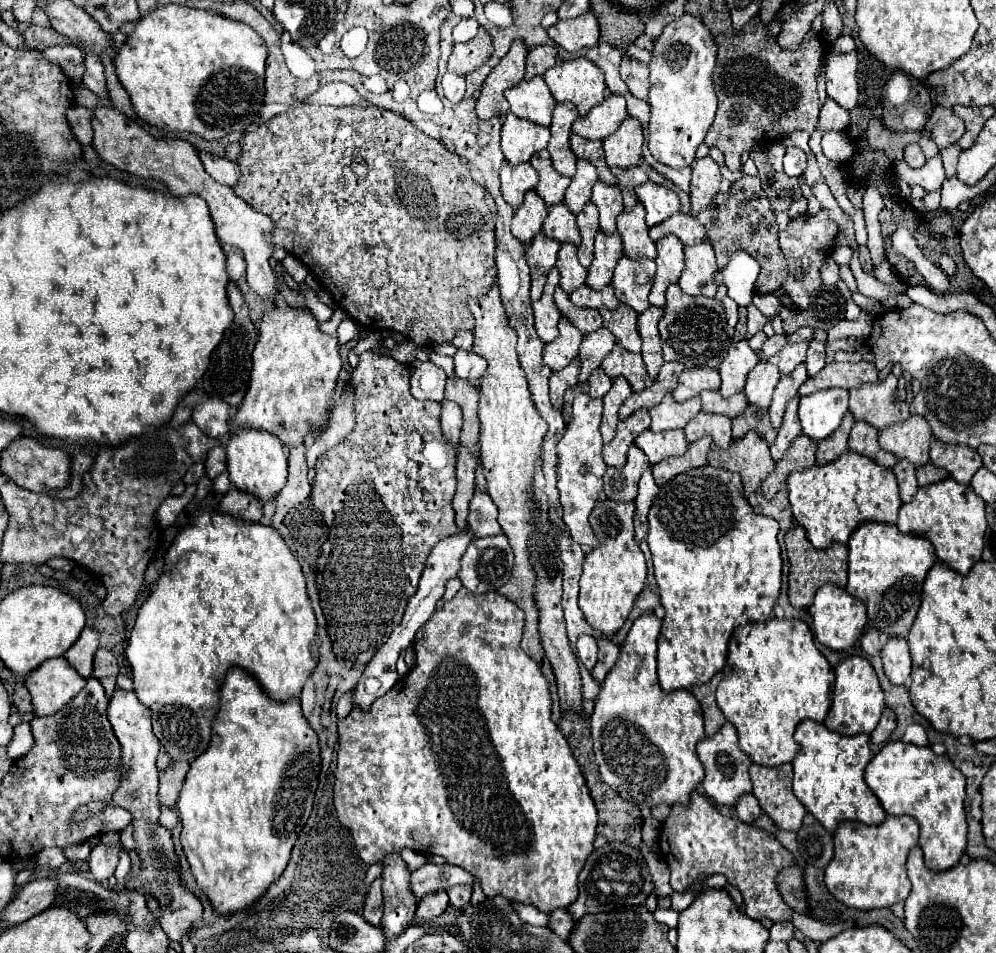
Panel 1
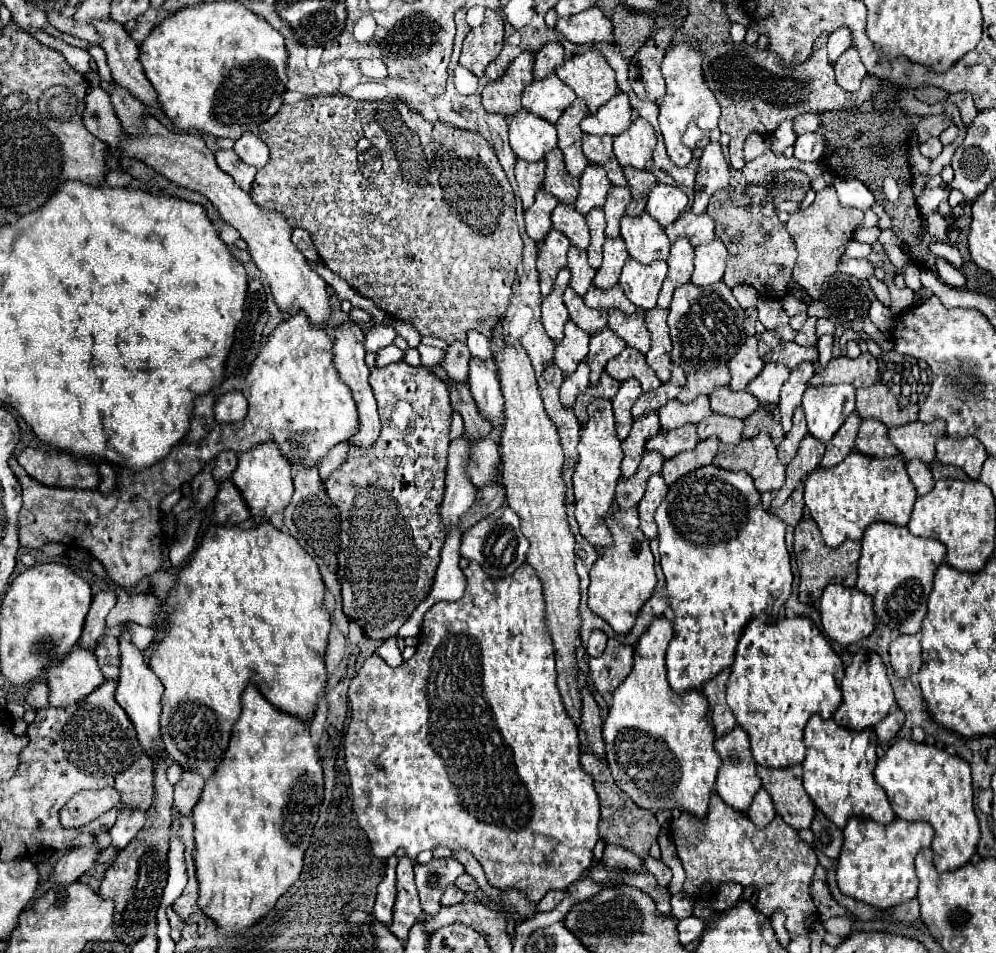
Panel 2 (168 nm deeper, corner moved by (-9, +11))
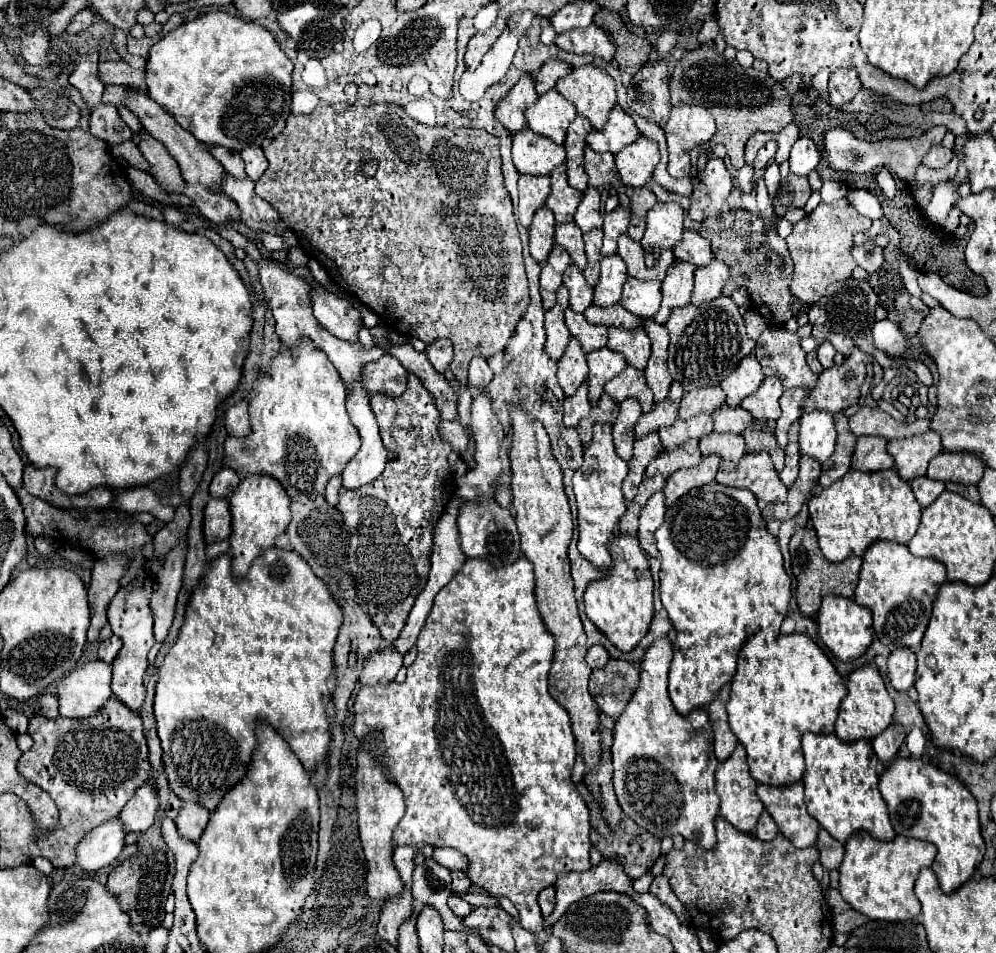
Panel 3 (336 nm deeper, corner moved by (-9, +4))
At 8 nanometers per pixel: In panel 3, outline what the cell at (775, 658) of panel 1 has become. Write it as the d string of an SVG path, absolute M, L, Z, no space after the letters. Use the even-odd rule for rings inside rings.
M751 636L739 652L737 672L731 682L731 700L727 704L729 724L747 750L751 776L767 786L799 782L805 768L801 736L805 732L831 734L845 694L843 678L809 636L779 636L771 644Z

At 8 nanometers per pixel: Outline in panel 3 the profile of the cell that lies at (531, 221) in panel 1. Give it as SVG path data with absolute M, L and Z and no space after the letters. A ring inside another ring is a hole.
M541 208L535 212L533 224L529 228L529 252L533 260L543 264L553 248L553 234L555 234L555 218L549 208Z

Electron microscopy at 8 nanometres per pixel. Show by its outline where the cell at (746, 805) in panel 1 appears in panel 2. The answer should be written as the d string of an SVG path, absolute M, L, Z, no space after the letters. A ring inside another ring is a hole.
M765 789L757 791L747 815L757 827L765 827L771 823L771 819L775 817L775 807L773 807L773 801Z

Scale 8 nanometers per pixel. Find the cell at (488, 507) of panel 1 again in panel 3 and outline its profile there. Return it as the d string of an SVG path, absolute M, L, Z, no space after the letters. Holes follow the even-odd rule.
M439 420L439 422L437 422L437 428L439 428L439 432L441 432L441 438L443 438L457 454L463 454L463 452L467 450L467 444L469 444L467 428L461 426L459 420L453 420L453 422Z

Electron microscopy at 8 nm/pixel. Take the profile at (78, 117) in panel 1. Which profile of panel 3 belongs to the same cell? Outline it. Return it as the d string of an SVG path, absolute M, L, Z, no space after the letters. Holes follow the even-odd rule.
M99 104L91 112L91 134L109 144L131 140L131 128L123 124L117 108L113 108L111 104Z

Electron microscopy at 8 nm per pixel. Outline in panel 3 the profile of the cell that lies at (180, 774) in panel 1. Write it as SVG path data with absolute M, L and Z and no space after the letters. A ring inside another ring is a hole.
M183 804L179 816L177 816L177 832L183 840L197 842L201 834L205 832L205 824L209 822L209 812L201 808L199 804Z

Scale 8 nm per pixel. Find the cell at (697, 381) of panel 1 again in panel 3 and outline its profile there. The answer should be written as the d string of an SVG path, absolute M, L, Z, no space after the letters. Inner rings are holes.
M719 386L715 388L697 388L683 394L681 406L679 406L679 418L687 420L691 416L697 416L701 412L713 412L725 404L725 394Z

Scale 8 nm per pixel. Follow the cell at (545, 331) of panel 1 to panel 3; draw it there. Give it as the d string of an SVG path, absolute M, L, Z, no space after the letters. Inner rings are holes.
M561 286L557 290L557 304L545 312L545 330L547 330L547 342L545 342L545 354L551 360L559 360L567 348L567 342L571 338L565 320L563 320L563 312L569 306L569 292L565 286Z

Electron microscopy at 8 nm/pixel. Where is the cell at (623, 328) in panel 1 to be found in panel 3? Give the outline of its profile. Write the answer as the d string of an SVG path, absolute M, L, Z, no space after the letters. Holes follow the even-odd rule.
M609 328L609 340L607 348L613 352L621 352L629 366L643 370L649 354L651 354L651 340L645 334L645 330L621 330L621 328Z

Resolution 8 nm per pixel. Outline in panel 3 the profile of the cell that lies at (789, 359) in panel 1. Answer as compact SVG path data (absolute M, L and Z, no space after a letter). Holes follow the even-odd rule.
M767 328L755 348L755 356L763 366L765 376L781 378L783 388L807 388L811 390L817 382L817 376L809 370L805 352L795 334L783 332L771 338L771 328Z

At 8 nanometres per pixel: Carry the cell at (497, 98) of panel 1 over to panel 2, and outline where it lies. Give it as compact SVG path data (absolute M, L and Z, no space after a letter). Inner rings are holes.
M523 51L519 57L515 57L503 77L491 81L483 89L483 109L487 113L501 113L505 117L517 113L521 109L521 93L533 81L533 65L535 57L531 51Z

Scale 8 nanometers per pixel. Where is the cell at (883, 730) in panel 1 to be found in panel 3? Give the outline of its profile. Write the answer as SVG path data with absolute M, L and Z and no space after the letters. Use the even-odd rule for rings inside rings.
M891 724L883 734L879 734L871 744L873 750L877 754L877 758L881 762L893 760L899 752L899 746L905 742L905 728L901 728L901 724Z

